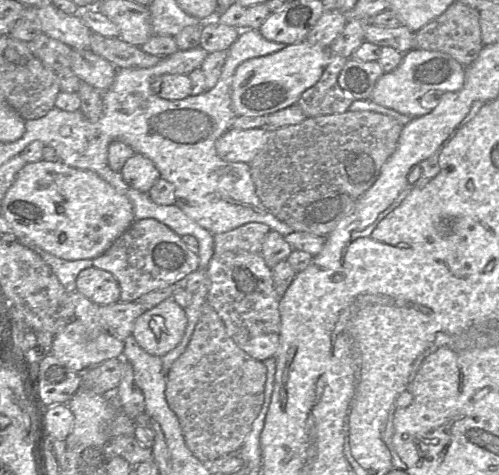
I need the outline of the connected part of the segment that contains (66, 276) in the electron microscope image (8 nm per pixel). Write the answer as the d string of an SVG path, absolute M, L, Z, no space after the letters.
M19 237L17 241L36 252L50 266L68 293L77 292L76 279L79 272L93 266L91 259L68 261L59 258L36 245L28 237Z

